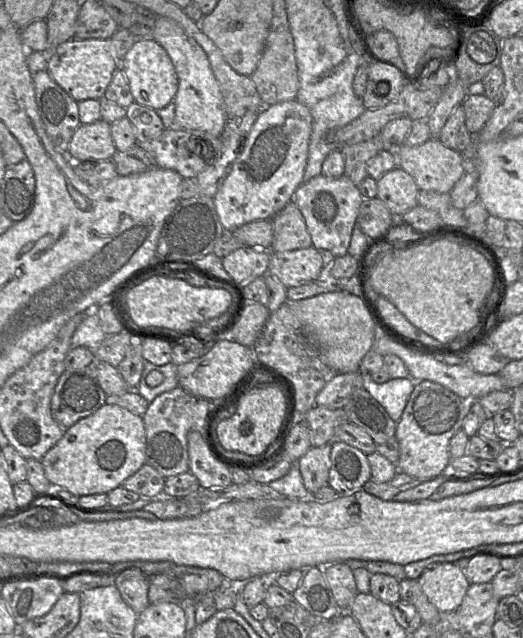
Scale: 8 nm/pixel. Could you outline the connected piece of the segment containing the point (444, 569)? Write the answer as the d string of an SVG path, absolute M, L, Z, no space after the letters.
M454 562L438 563L433 568L426 569L418 582L428 600L440 613L454 612L470 587L464 571Z

